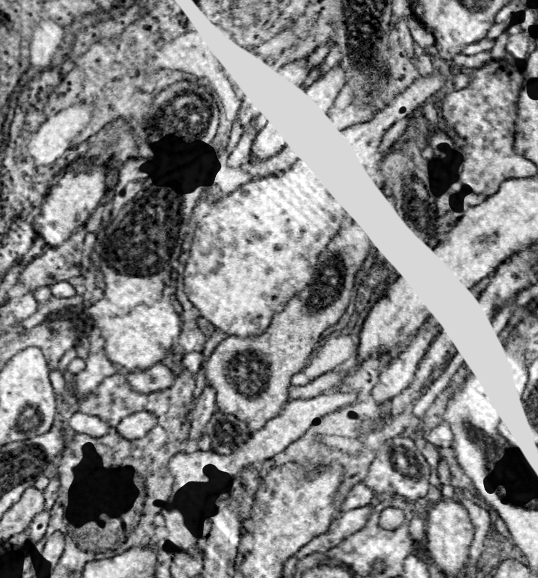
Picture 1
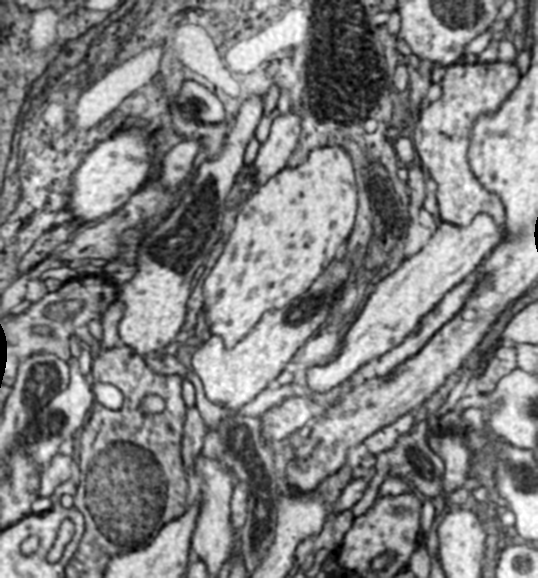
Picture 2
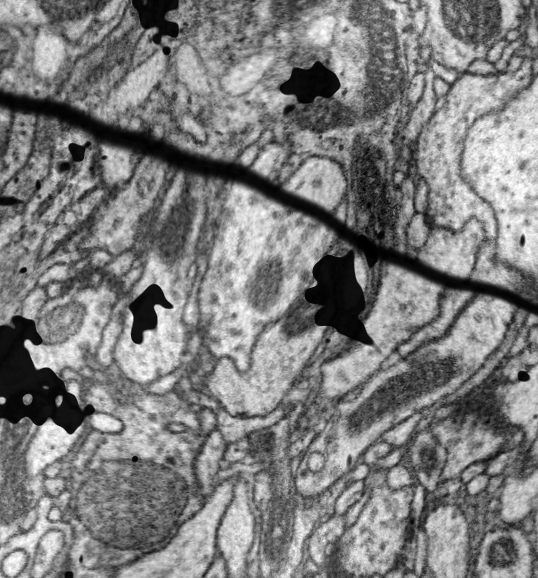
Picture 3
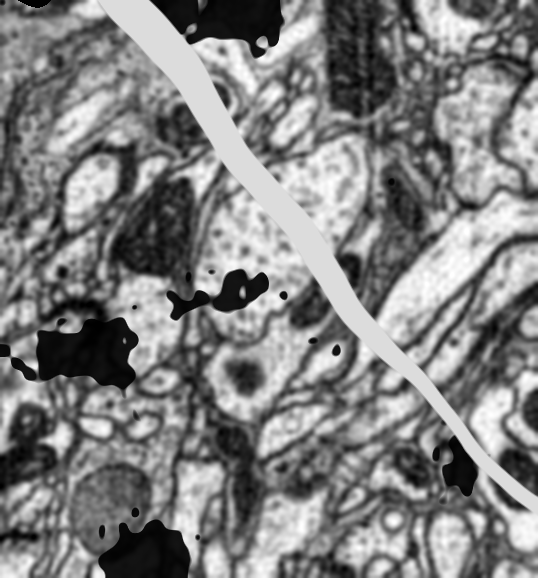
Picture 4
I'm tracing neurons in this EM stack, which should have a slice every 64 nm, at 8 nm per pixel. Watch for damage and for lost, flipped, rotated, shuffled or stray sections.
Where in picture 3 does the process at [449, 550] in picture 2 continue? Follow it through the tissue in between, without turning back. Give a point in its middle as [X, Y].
[448, 547]

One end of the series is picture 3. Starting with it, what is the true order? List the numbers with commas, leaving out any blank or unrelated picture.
3, 2, 4, 1

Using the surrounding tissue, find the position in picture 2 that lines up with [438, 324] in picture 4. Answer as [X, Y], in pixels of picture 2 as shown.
[424, 328]

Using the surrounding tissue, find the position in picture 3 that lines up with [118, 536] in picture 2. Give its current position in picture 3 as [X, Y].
[122, 540]

